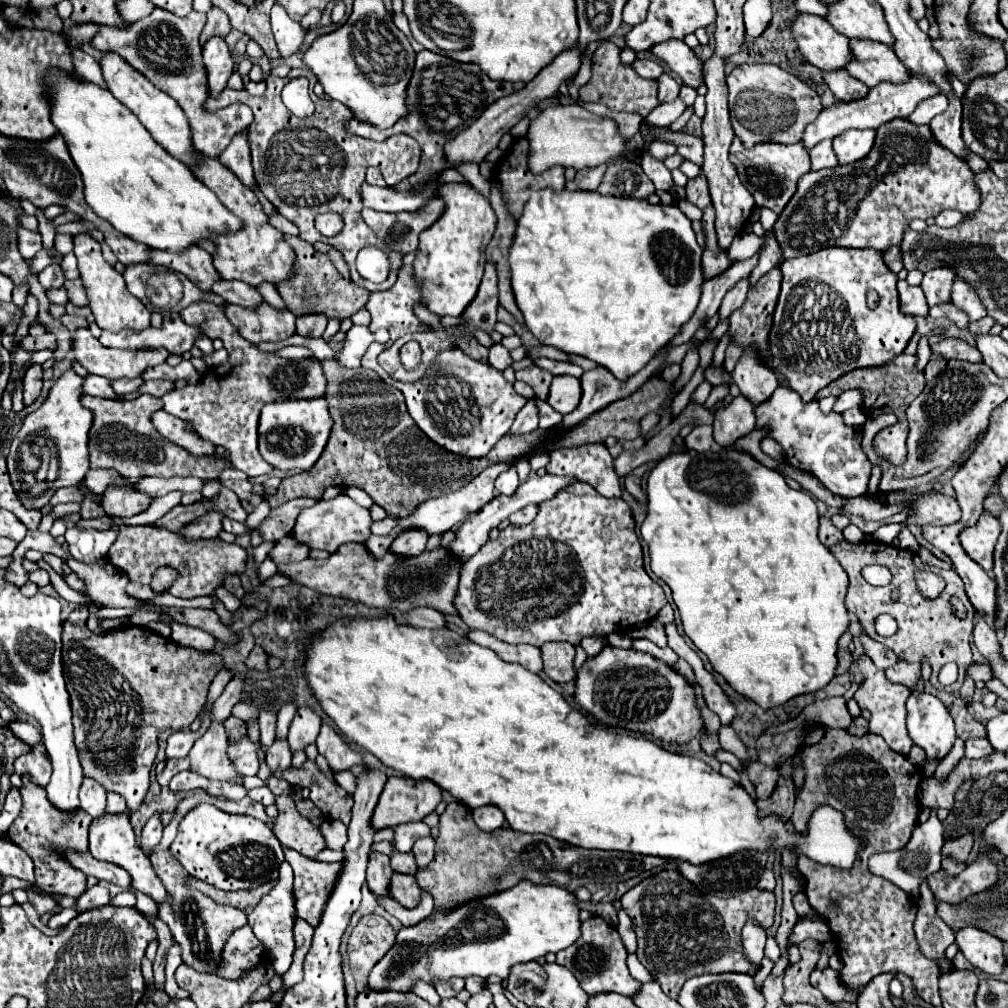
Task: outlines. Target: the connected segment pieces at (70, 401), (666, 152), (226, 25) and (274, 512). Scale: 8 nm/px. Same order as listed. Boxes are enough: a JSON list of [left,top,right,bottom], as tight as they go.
[[6,370,92,510],[642,142,676,162],[200,6,230,44],[254,498,318,542]]

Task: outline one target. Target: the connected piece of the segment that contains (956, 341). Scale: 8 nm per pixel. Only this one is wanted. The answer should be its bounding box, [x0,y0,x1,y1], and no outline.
[932,338,982,362]

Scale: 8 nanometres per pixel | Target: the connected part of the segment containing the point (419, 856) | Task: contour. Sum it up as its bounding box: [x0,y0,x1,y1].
[412,836,434,868]

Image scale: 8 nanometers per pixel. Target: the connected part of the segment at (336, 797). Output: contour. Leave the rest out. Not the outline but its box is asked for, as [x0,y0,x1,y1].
[278,762,352,824]

